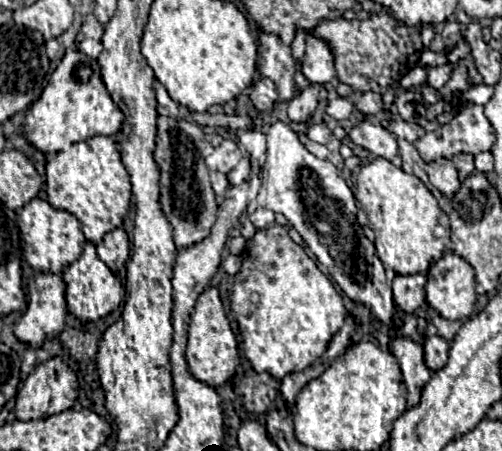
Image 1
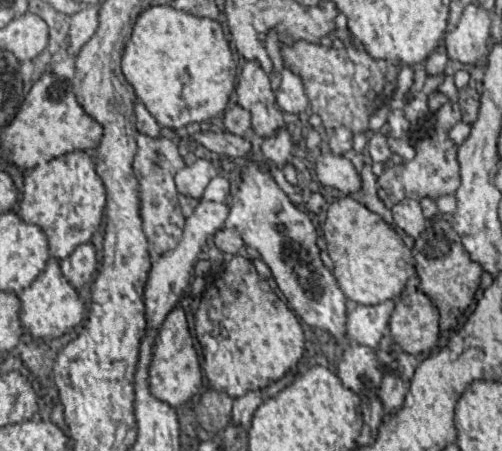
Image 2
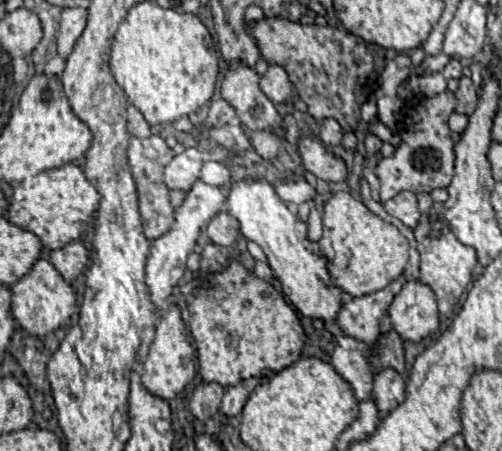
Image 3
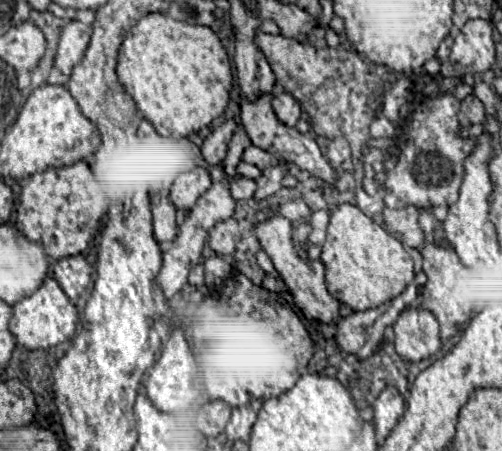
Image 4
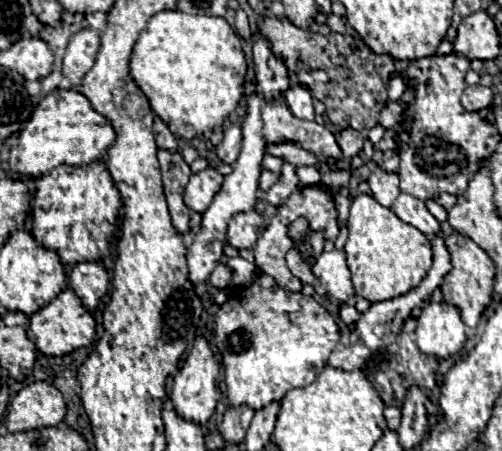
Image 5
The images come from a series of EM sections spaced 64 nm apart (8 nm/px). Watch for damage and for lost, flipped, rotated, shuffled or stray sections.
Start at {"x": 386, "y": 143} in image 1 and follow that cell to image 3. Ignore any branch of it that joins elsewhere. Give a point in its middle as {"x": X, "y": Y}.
{"x": 314, "y": 156}

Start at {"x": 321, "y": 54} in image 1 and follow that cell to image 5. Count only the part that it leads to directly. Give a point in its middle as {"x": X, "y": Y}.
{"x": 298, "y": 100}

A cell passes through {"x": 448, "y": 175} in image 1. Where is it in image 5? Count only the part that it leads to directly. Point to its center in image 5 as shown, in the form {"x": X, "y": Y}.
{"x": 414, "y": 212}

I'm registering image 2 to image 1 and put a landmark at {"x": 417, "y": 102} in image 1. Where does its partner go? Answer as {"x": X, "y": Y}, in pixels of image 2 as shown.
{"x": 389, "y": 137}

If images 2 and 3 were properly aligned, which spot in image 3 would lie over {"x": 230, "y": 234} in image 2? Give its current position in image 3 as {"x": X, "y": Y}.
{"x": 225, "y": 224}

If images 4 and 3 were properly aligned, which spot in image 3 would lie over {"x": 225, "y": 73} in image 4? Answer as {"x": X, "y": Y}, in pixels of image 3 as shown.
{"x": 210, "y": 61}

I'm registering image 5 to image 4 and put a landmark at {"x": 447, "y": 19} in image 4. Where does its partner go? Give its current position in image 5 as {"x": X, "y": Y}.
{"x": 448, "y": 6}

